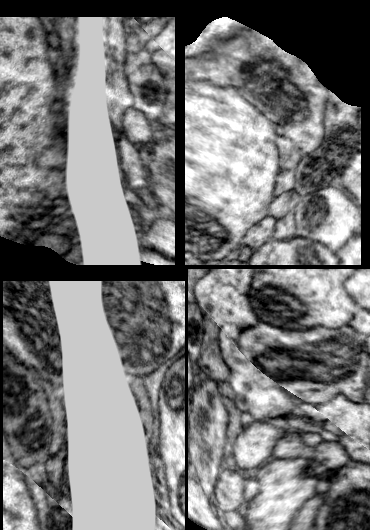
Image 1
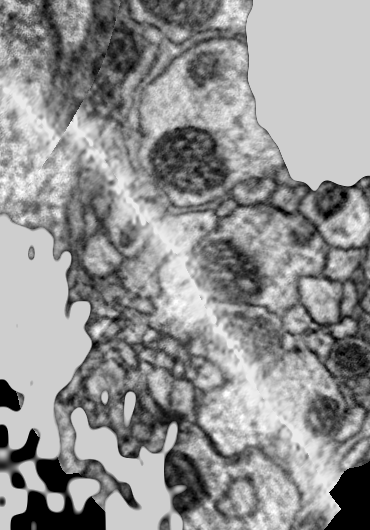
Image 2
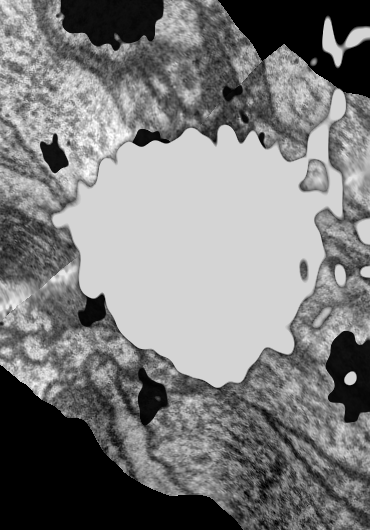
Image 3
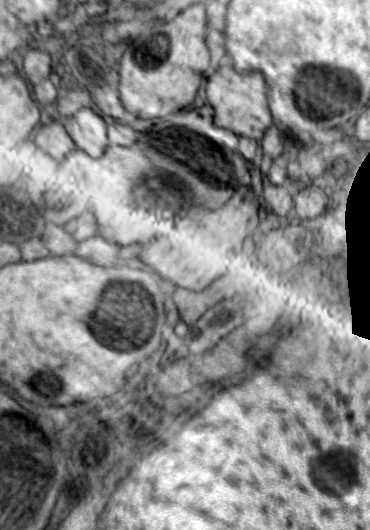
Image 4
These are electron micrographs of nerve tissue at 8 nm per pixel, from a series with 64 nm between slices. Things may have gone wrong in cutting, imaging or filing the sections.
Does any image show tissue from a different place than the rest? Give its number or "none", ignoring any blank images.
3

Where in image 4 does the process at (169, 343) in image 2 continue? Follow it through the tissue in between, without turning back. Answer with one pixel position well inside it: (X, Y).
(256, 182)

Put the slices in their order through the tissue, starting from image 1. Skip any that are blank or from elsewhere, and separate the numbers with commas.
1, 4, 2

